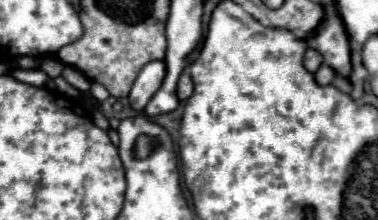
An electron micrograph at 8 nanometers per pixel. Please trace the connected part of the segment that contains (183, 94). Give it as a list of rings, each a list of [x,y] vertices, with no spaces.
[[[188,69],[182,73],[182,77],[180,77],[180,83],[178,83],[178,99],[180,101],[186,101],[190,95],[192,95],[192,91],[194,91],[194,83],[192,83],[192,79],[190,79],[190,73],[188,73]]]

